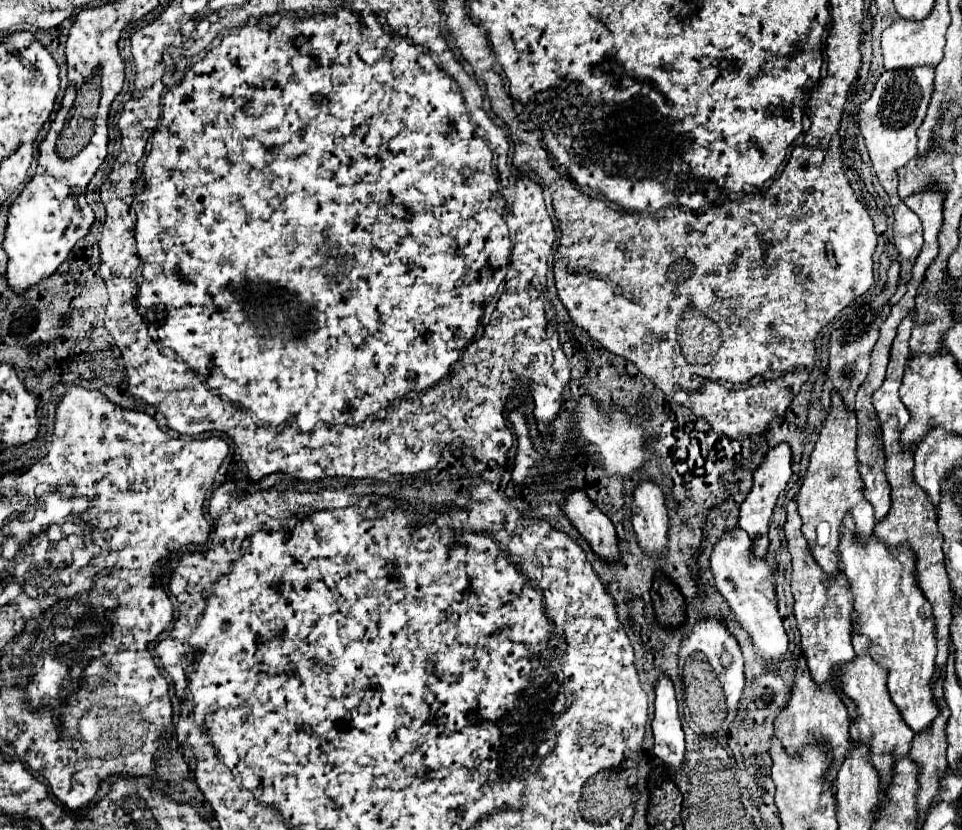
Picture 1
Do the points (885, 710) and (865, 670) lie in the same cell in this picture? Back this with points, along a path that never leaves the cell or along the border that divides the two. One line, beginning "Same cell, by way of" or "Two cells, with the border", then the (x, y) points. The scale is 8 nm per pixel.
Same cell, by way of (878, 682)

